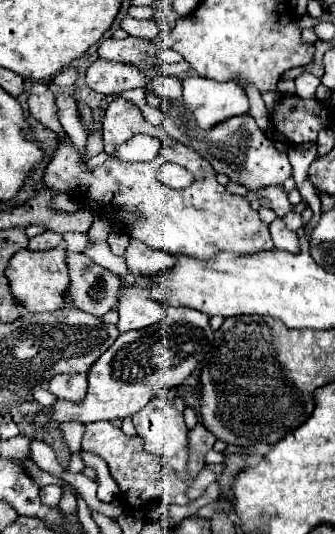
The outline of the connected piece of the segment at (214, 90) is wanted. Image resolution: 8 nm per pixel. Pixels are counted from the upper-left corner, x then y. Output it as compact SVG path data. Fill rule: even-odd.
M188 76L182 86L184 104L202 130L212 128L226 118L248 114L248 96L234 80L214 82L210 78Z

